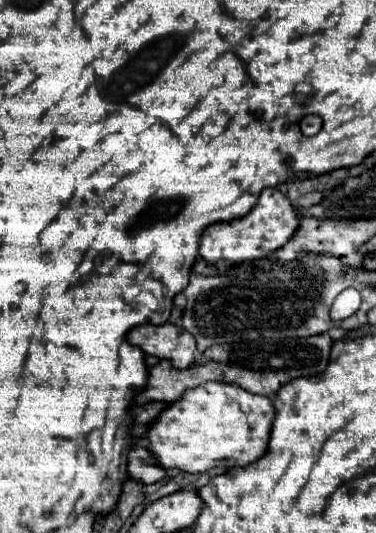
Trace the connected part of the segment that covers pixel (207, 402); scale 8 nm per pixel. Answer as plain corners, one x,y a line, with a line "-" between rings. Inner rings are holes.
211,381
207,385
199,385
199,389
189,389
179,401
171,403
151,425
147,437
151,441
151,453
165,469
177,467
189,473
203,473
213,467
227,467
227,469
237,465
243,467
263,457
267,451
273,419
275,419
275,409
269,397
249,393
245,389
239,389
239,385

